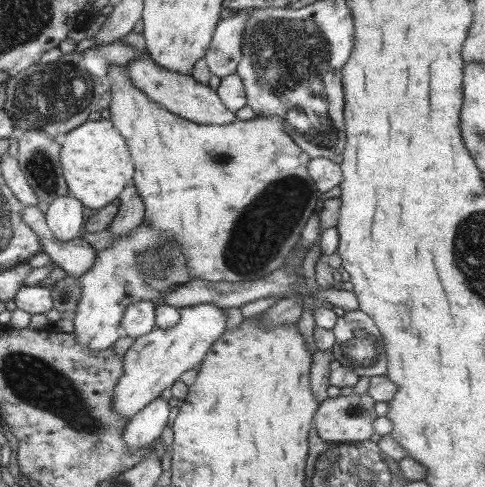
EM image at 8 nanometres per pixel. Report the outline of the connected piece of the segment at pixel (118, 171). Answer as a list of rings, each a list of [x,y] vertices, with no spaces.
[[[109,119],[89,120],[70,129],[60,138],[59,164],[68,193],[91,210],[112,204],[128,184],[132,183],[135,167],[128,143]]]

